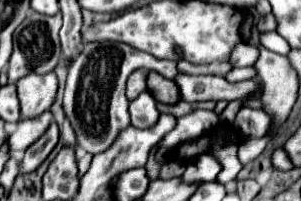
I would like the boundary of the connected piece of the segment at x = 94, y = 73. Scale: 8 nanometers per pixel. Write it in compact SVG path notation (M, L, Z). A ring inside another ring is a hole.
M100 41L84 45L82 53L68 67L68 79L64 91L64 113L72 123L78 147L82 147L92 155L98 155L100 151L106 151L116 141L120 131L130 125L128 99L124 91L128 75L136 69L156 71L166 79L174 79L178 75L174 61L154 59L154 55L142 53L124 43Z

